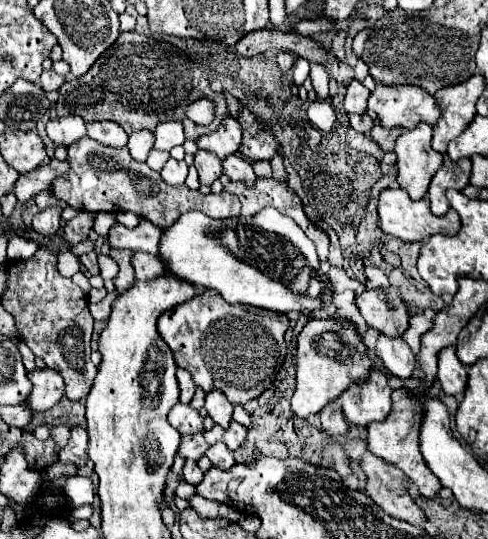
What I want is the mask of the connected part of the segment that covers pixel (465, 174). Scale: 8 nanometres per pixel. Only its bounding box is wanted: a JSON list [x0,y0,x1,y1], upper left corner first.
[428,155,472,217]

